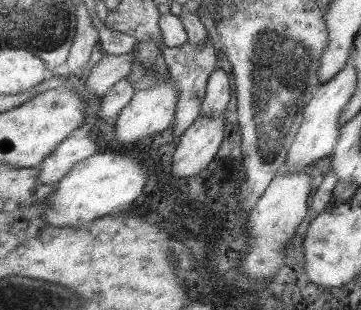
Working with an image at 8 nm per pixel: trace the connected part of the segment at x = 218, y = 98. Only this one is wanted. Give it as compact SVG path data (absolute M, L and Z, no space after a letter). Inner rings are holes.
M215 69L208 77L203 101L200 105L200 116L221 115L225 111L225 105L229 103L231 87L229 77L223 70Z

